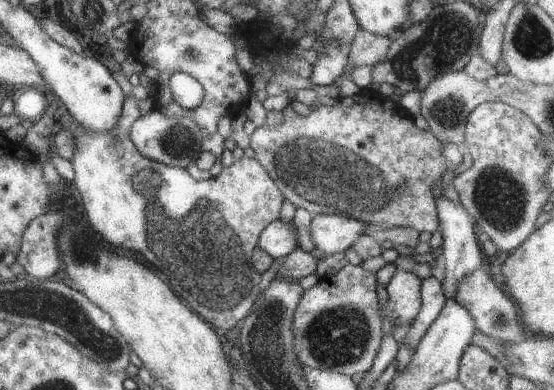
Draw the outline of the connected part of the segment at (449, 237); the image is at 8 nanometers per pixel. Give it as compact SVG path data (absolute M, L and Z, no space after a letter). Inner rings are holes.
M440 195L434 199L438 229L441 232L442 247L445 266L445 275L442 282L443 294L446 297L453 298L455 291L455 284L458 280L476 267L482 267L486 262L483 251L480 248L479 243L476 243L474 238L474 232L472 231L472 223L470 223L469 214L466 209L458 202L453 202L449 198Z

